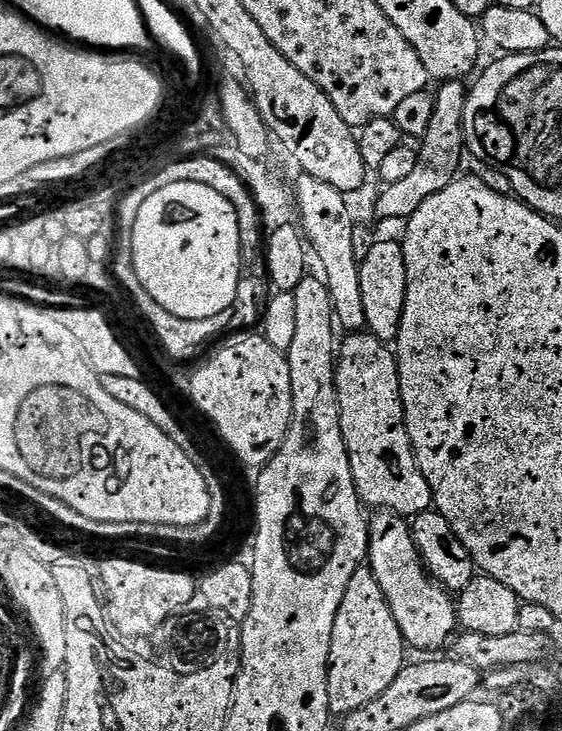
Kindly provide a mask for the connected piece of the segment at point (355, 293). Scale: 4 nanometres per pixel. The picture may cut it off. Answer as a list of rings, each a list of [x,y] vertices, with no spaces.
[[[301,175],[300,181],[294,184],[294,204],[298,209],[298,224],[306,237],[307,243],[316,247],[316,256],[324,267],[322,279],[328,285],[328,297],[332,299],[332,311],[337,317],[344,320],[360,320],[364,307],[362,306],[362,290],[360,289],[360,269],[358,267],[358,249],[354,246],[354,238],[357,233],[352,228],[352,212],[348,209],[345,193],[338,191],[334,186],[322,182],[313,176]]]

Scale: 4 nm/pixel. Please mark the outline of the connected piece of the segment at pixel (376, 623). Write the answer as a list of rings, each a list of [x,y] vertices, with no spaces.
[[[361,566],[354,574],[332,635],[332,657],[328,660],[328,691],[333,709],[341,708],[347,714],[374,702],[378,694],[389,689],[394,678],[406,667],[404,660],[406,641],[392,613],[390,602],[376,580],[371,567]]]

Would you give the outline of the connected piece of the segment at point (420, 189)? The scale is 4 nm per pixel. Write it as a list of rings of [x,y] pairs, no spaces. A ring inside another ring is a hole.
[[[444,82],[439,85],[440,92],[435,93],[434,118],[430,118],[430,126],[418,144],[418,166],[414,166],[410,178],[387,185],[383,189],[385,192],[376,200],[376,212],[382,219],[407,221],[414,210],[418,210],[418,206],[422,206],[426,198],[430,198],[430,194],[446,190],[446,186],[457,179],[460,159],[466,156],[464,108],[468,102],[468,92],[462,85],[460,82]]]

